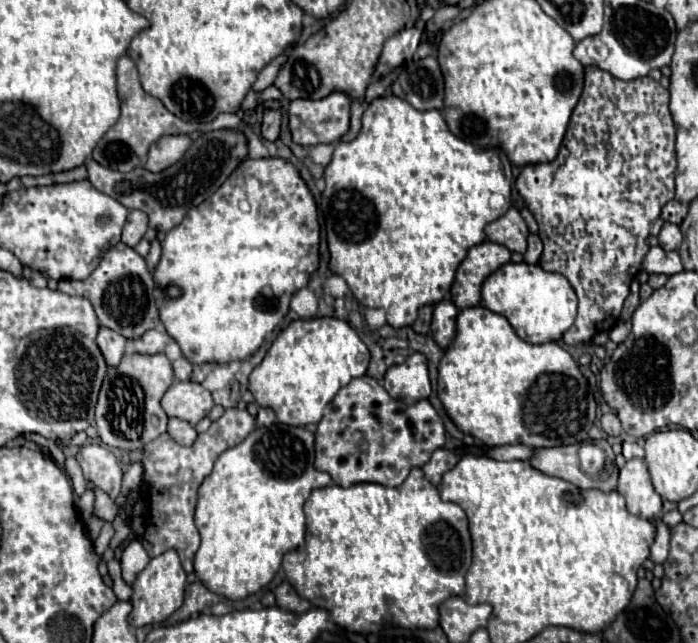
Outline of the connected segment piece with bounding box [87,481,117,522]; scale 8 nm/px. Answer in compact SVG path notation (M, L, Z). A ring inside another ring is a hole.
M87 481L87 488L95 492L95 514L107 522L113 522L117 514L117 504L103 490L96 488L92 482Z

